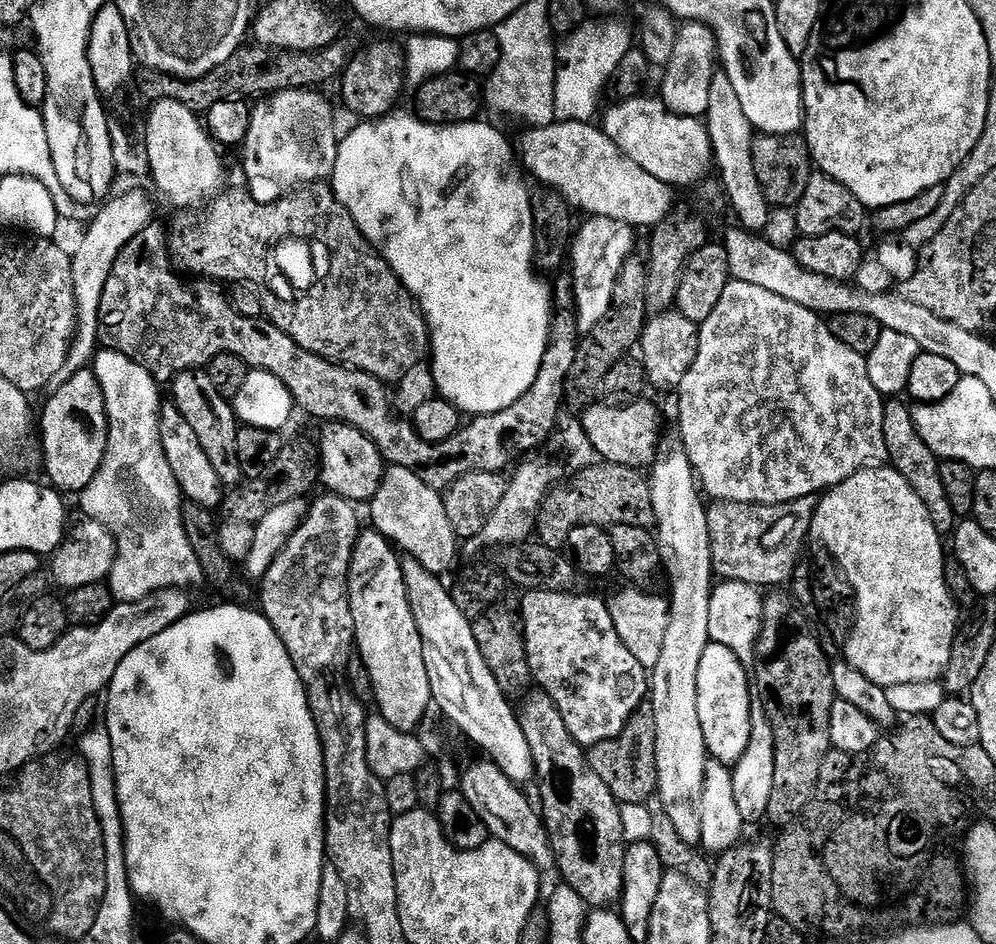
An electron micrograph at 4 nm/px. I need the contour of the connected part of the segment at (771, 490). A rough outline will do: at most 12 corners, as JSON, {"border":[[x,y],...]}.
{"border":[[729,279],[678,433],[720,502],[800,502],[885,401],[821,313]]}

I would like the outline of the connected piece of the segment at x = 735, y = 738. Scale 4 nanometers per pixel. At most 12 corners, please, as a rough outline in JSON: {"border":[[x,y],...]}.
{"border":[[726,645],[705,646],[696,709],[713,761],[732,766],[754,731],[754,692]]}

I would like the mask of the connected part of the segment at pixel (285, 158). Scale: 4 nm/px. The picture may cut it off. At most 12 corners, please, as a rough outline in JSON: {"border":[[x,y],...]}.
{"border":[[318,91],[252,108],[242,162],[327,181],[338,135]]}

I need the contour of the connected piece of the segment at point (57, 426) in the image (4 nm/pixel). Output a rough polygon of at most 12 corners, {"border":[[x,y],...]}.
{"border":[[91,367],[44,404],[42,472],[79,494],[106,454],[107,410]]}

